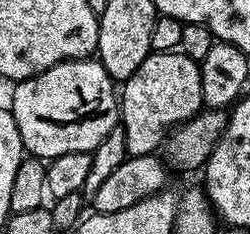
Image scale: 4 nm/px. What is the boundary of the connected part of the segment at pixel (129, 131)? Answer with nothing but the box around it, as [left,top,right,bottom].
[120,24,215,154]

